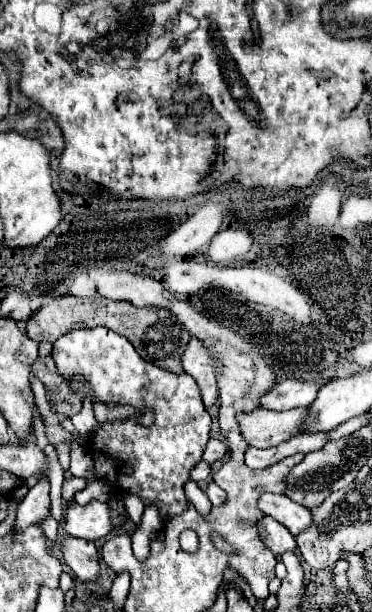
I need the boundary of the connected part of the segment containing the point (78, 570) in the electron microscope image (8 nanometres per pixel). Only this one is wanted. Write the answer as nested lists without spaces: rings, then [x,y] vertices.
[[[65,538],[57,544],[59,552],[63,554],[63,560],[67,566],[75,572],[75,576],[85,582],[97,582],[99,578],[99,560],[97,560],[97,550],[95,544],[89,540],[79,540],[79,538]]]

